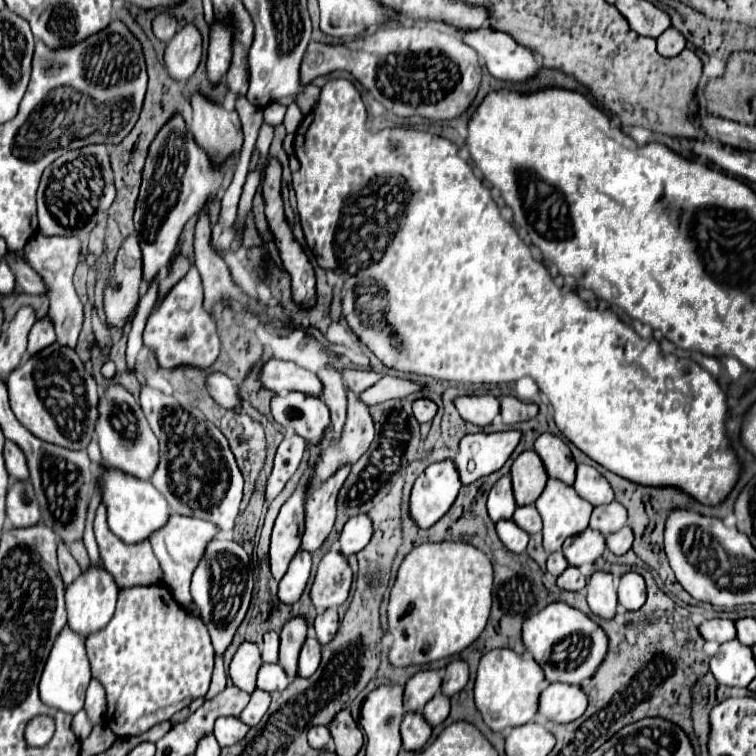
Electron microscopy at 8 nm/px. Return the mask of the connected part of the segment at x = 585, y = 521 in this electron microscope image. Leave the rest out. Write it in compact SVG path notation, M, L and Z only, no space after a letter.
M549 479L535 505L543 517L543 547L547 553L561 551L567 537L579 535L589 527L593 505L585 503L571 485L559 479Z

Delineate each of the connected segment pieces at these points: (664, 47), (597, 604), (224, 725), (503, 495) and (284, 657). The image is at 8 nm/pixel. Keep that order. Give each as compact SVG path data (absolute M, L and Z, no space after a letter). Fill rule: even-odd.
M669 27L663 35L657 37L657 51L663 57L675 57L677 53L681 53L685 49L685 45L687 45L685 37L681 37L681 33L675 31L673 27Z
M595 571L587 583L587 603L603 619L611 619L617 609L617 591L609 571Z
M221 717L215 721L215 739L221 747L239 743L247 731L249 727L239 717Z
M505 475L505 477L501 477L493 485L493 489L489 493L487 509L489 509L491 519L493 521L499 521L499 519L511 519L515 507L517 507L517 503L515 503L515 497L513 497L511 475Z
M295 615L283 625L279 665L287 671L289 677L295 677L295 673L297 673L297 657L299 657L301 645L307 639L307 629L309 629L309 625L303 615Z

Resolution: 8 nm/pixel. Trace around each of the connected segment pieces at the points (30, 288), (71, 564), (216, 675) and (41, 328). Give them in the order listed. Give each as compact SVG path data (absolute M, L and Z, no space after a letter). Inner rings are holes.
M7 253L5 261L11 265L17 283L31 295L47 295L47 289L43 287L43 279L37 275L37 271L33 271L29 267L29 263L25 263L25 259L17 257L15 253Z
M59 543L57 555L59 555L59 571L63 577L63 583L65 583L65 587L69 587L69 583L73 583L73 579L77 579L77 575L81 575L81 569L79 569L77 561L71 557L65 543Z
M215 657L215 669L213 669L213 681L211 681L211 689L207 693L207 699L211 699L213 695L221 693L227 685L227 675L225 675L225 669L223 669L223 657Z
M49 317L45 319L39 319L31 333L29 333L29 347L27 347L27 355L37 355L39 351L43 351L45 347L53 345L55 341L55 331L53 331L53 325L49 323Z

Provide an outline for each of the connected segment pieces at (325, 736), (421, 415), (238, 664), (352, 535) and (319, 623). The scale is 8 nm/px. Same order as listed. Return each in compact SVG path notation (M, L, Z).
M313 727L309 731L309 745L313 749L319 749L319 751L325 749L329 745L329 739L331 739L331 733L327 727Z
M421 397L421 399L417 399L413 403L413 415L417 417L419 423L431 421L435 417L435 413L437 413L437 405L431 399L427 399L427 397Z
M241 643L241 647L237 649L231 667L229 667L229 675L235 687L239 687L241 691L253 693L255 691L255 681L257 681L257 671L261 667L261 653L259 647L255 643Z
M357 515L349 519L347 525L343 527L343 533L339 537L339 547L343 555L353 555L361 551L371 537L373 537L373 521L369 519L369 515Z
M327 609L325 613L317 615L315 633L317 633L317 639L319 639L321 645L327 645L335 637L337 625L339 625L339 617L337 617L335 609Z

